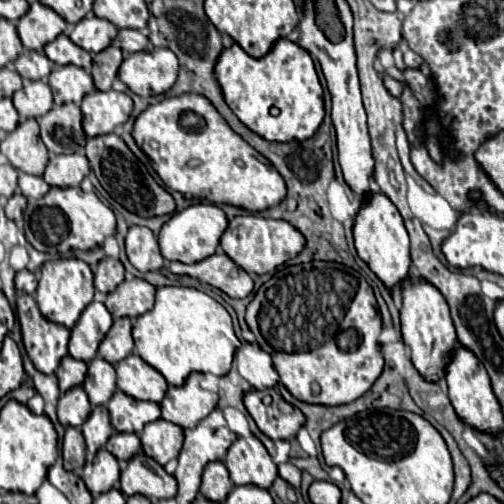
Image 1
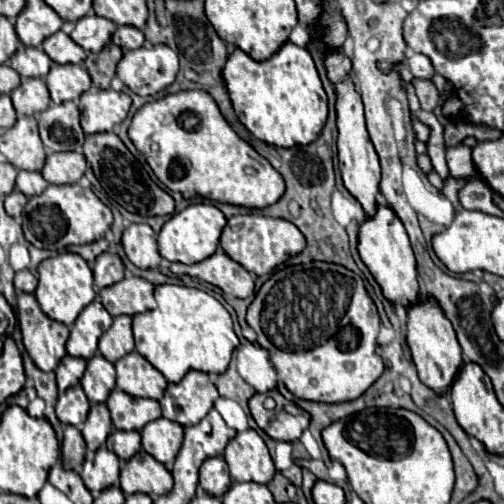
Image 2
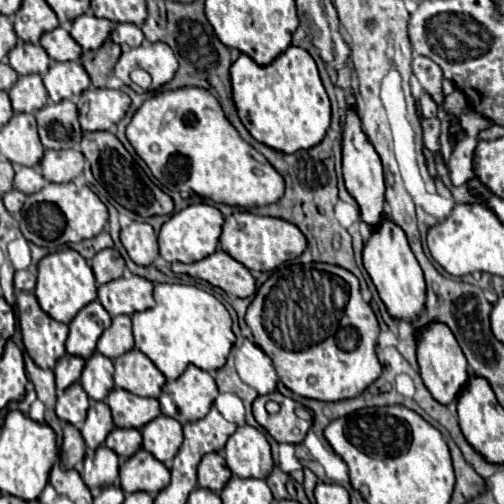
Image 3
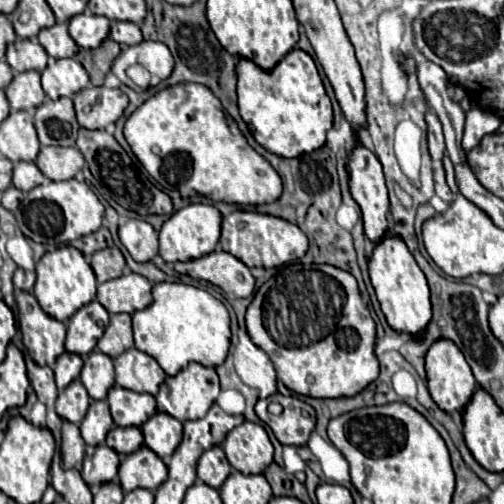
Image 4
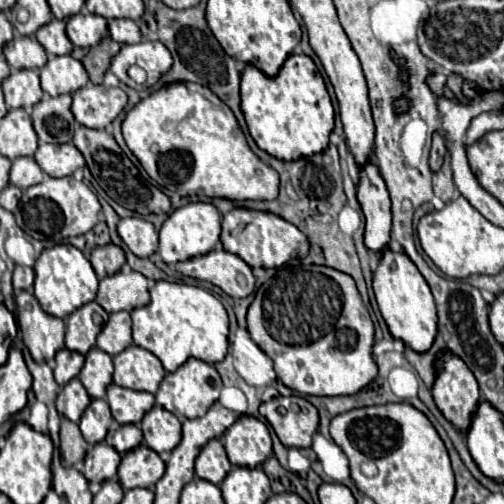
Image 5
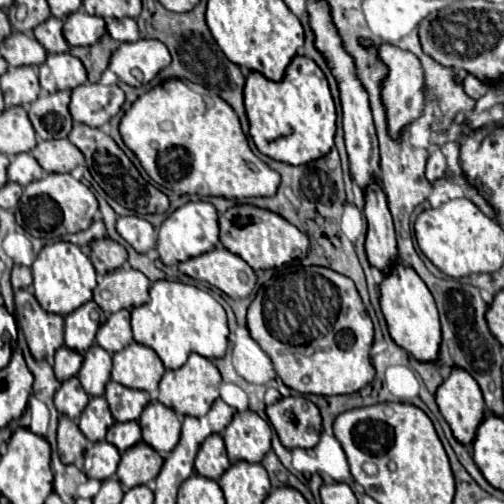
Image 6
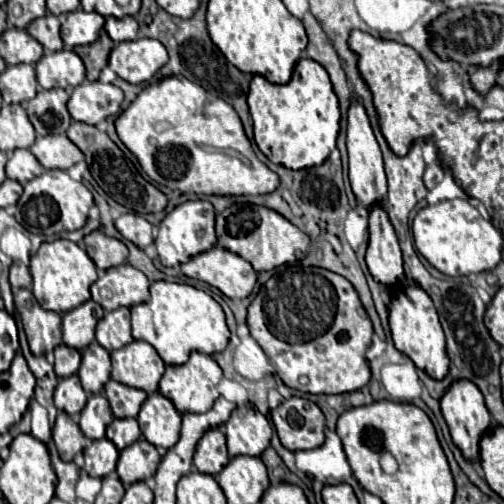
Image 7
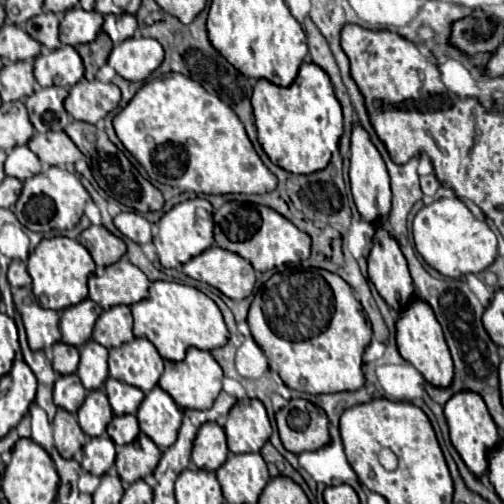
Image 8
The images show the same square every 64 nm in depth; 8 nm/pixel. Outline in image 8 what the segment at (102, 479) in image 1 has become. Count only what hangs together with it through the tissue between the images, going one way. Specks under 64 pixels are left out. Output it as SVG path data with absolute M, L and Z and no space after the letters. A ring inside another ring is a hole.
M108 436L90 438L90 442L84 446L83 452L82 468L96 476L106 474L114 464L116 450L114 450L112 440L108 440Z

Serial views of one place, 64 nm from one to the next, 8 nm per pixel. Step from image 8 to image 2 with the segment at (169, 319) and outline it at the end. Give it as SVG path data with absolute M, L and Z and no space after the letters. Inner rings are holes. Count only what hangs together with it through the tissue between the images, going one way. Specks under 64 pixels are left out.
M160 284L154 290L156 308L132 318L136 350L158 368L168 382L180 382L188 370L222 374L228 368L238 336L232 330L228 310L210 294L176 284Z

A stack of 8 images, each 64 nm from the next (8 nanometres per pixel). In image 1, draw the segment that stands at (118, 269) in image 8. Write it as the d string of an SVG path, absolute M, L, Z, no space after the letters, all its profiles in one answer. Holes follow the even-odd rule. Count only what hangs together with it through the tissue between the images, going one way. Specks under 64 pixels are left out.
M137 277L128 278L122 284L118 284L116 290L106 294L104 306L116 318L120 318L120 316L136 318L136 316L152 310L154 292L156 292L156 288L152 284L148 284L146 280L140 280Z

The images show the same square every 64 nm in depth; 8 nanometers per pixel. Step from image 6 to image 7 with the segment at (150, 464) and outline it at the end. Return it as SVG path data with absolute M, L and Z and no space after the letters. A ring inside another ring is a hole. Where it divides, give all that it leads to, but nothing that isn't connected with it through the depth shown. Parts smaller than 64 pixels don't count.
M140 436L134 444L120 450L116 474L120 476L122 484L134 484L154 476L160 462L160 454L154 444L150 444L144 436Z

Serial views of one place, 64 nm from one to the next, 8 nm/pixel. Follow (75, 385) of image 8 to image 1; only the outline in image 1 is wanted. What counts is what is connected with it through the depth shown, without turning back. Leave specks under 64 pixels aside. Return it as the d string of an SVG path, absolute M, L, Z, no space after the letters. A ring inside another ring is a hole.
M80 386L70 388L58 400L58 420L62 426L80 426L90 416L90 412L92 406L88 402L86 392Z

